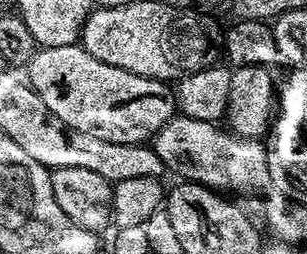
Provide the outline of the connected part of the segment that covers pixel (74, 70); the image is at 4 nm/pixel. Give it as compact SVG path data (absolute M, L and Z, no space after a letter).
M79 43L40 48L27 66L26 80L66 126L115 144L143 145L151 141L178 112L173 89L165 81L106 66Z

